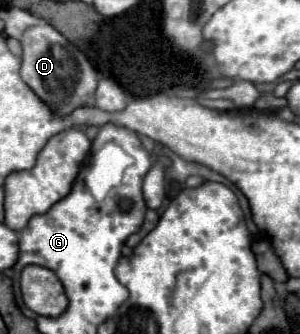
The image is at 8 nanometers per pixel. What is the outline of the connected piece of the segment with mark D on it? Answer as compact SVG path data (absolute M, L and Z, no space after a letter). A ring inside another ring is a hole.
M42 23L28 27L22 35L22 81L58 115L68 115L78 107L94 107L94 91L98 85L96 71L86 55L66 41L52 25Z

